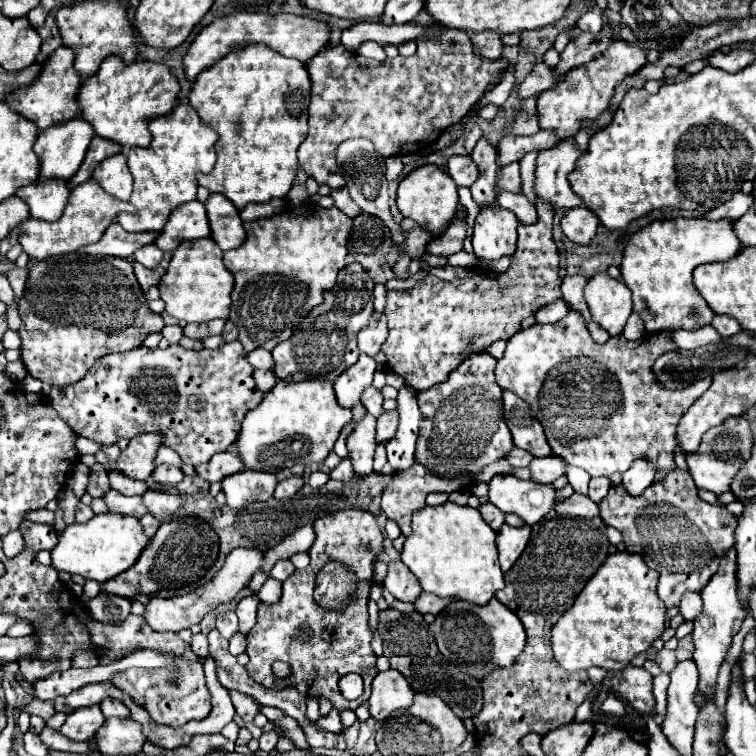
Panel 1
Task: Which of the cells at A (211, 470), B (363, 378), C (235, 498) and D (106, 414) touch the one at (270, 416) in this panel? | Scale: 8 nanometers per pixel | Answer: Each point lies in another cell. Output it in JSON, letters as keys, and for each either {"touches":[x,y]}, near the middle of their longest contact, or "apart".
{"A":{"touches":[242,460]},"B":{"touches":[337,400]},"C":{"touches":[260,471]},"D":{"touches":[245,416]}}

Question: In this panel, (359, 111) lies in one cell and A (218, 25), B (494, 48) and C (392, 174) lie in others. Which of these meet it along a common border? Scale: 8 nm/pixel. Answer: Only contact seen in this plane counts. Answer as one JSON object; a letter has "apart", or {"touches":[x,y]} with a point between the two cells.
{"A":{"touches":[317,54]},"B":{"touches":[472,49]},"C":{"touches":[392,156]}}

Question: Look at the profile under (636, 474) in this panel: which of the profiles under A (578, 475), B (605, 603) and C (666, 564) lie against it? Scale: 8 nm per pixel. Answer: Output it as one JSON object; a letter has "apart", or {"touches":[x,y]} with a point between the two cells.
{"A":"apart","B":"apart","C":{"touches":[637,494]}}

